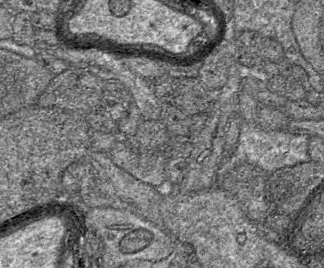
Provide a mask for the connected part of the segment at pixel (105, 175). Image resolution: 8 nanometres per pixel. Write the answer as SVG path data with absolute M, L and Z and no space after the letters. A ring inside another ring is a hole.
M89 151L83 158L69 165L62 174L64 192L78 192L83 208L112 207L136 213L155 225L162 226L160 204L163 189L143 183L118 167L107 152Z

